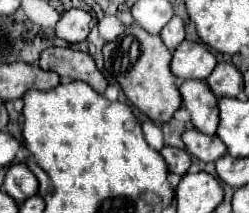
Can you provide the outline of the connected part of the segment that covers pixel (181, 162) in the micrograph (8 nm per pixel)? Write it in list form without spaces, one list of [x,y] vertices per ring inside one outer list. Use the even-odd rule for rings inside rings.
[[[162,147],[160,155],[166,159],[170,173],[176,173],[176,175],[180,175],[180,177],[182,177],[182,175],[190,169],[190,165],[192,165],[192,159],[190,159],[190,155],[188,155],[184,149]]]

